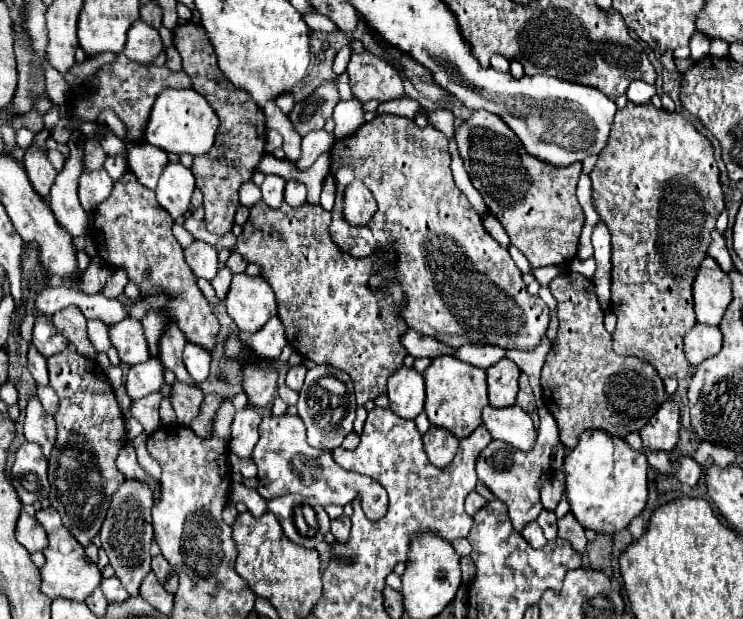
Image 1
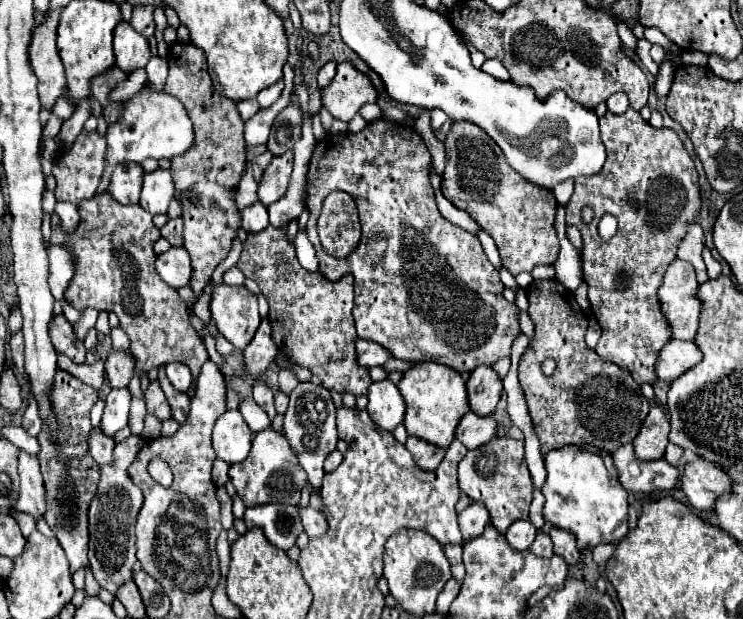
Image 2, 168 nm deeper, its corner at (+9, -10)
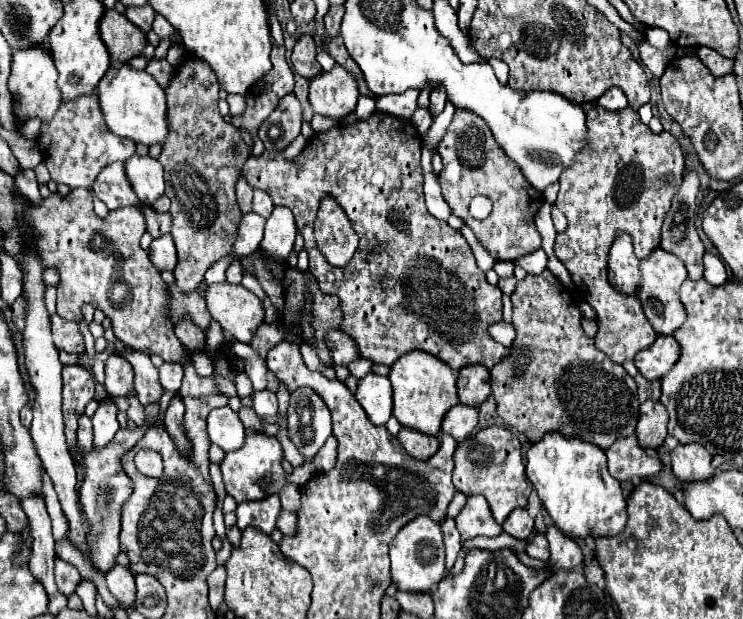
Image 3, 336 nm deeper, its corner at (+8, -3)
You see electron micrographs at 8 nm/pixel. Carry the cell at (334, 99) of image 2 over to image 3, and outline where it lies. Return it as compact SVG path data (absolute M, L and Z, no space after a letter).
M336 64L330 72L320 72L312 78L308 98L316 114L342 120L358 104L358 82L344 66Z

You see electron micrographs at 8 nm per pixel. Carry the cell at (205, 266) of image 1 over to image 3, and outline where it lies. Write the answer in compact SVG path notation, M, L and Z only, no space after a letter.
M162 236L156 238L150 246L150 260L152 264L162 272L162 270L174 270L178 264L178 254L172 236Z

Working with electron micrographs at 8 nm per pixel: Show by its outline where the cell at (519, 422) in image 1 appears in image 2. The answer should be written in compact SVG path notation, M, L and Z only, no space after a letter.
M473 411L465 413L455 429L455 439L459 439L467 449L477 449L495 437L497 423L489 417L479 417Z

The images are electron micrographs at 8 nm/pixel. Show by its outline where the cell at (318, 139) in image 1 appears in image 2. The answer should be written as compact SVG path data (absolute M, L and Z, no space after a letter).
M285 151L285 155L281 157L273 157L269 167L265 169L265 177L259 183L257 195L259 201L265 203L265 207L269 207L271 203L275 203L277 199L281 199L287 191L287 183L291 177L291 169L293 169L293 153Z

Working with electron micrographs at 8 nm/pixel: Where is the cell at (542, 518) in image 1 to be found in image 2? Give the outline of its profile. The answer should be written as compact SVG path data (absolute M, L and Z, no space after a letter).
M539 531L537 537L535 537L535 541L533 541L533 545L531 545L531 551L533 551L537 557L545 557L545 559L549 559L549 557L553 555L553 543L551 543L549 535Z

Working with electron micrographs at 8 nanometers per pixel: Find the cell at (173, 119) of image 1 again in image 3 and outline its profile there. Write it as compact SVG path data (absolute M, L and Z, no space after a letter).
M128 64L112 66L98 84L98 98L106 126L110 128L112 134L124 136L136 144L142 142L146 146L166 142L170 134L166 94L164 88L158 86L148 72L134 70Z

